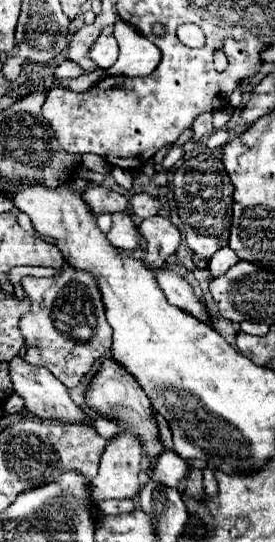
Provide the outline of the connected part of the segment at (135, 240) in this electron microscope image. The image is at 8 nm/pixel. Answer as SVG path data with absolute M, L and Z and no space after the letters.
M123 211L123 213L113 213L113 227L107 233L107 239L125 251L133 251L141 247L141 235L137 231L137 225L133 221L133 217Z

